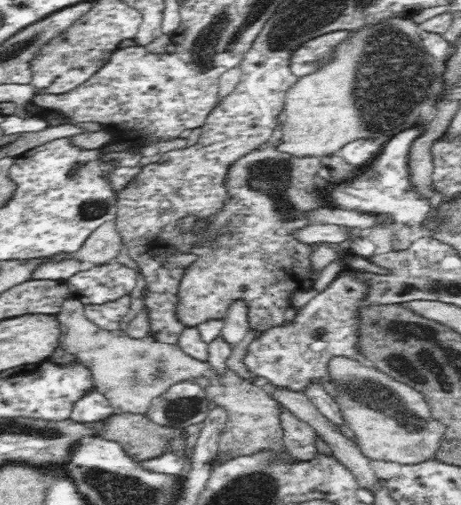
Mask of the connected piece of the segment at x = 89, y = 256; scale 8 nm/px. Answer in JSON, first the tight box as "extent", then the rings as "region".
{"extent":[51,220,123,268],"region":[[[113,220],[101,224],[85,242],[85,246],[81,246],[77,252],[63,252],[57,256],[51,256],[51,260],[55,260],[55,264],[59,264],[59,260],[67,260],[67,258],[75,258],[79,260],[79,264],[87,264],[89,268],[93,266],[101,266],[107,264],[107,260],[117,258],[117,254],[123,248],[123,238],[117,232],[117,224]]]}

